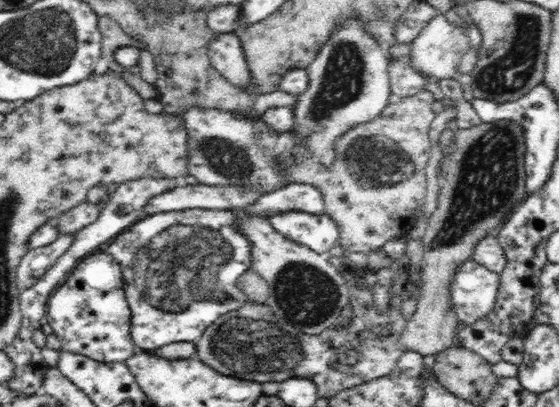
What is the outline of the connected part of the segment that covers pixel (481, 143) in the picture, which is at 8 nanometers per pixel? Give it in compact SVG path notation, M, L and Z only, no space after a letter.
M454 119L448 123L447 128L454 133L456 145L445 164L445 176L439 181L436 210L422 238L425 250L417 310L411 320L406 322L400 340L406 352L415 352L421 356L435 356L455 346L461 325L452 308L450 285L457 264L472 258L475 245L487 235L495 234L512 210L529 195L524 183L526 148L521 125L500 120L482 122L461 130Z

